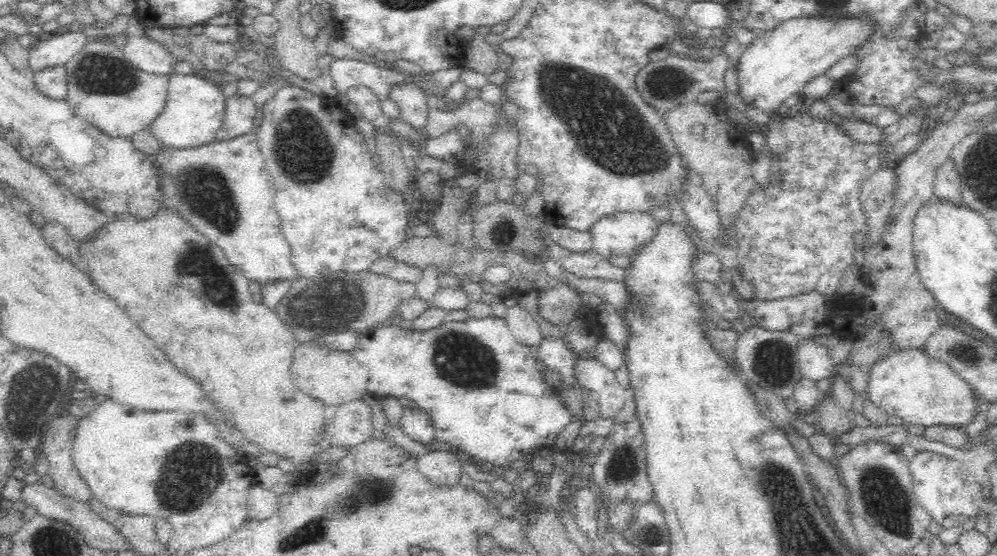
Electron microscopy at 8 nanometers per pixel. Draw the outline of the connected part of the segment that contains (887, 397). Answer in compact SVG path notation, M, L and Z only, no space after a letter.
M924 349L890 352L868 372L866 392L874 405L886 411L892 421L895 419L920 424L920 426L948 426L964 432L978 414L973 391L948 366L926 354Z

